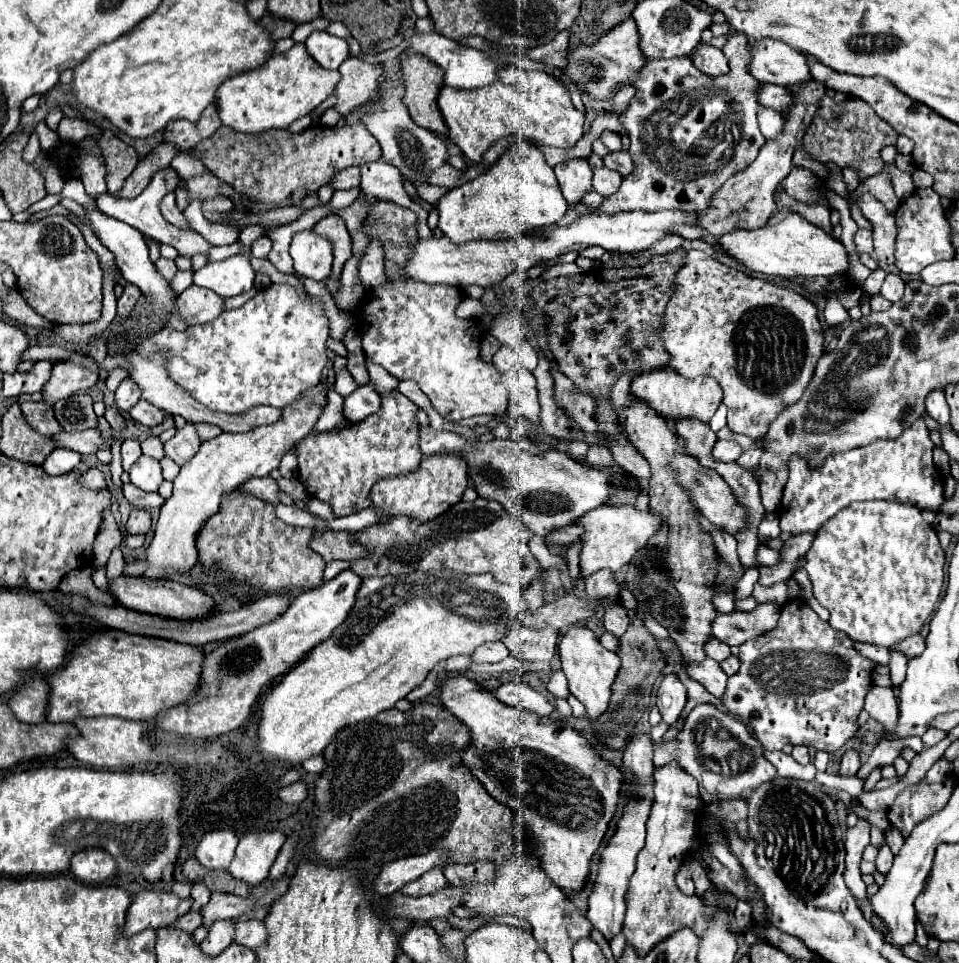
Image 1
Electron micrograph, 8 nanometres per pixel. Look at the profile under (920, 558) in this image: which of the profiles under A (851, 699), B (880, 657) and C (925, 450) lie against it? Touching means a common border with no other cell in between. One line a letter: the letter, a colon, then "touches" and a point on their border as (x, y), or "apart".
A: touches (840, 630)
B: touches (872, 644)
C: touches (871, 500)

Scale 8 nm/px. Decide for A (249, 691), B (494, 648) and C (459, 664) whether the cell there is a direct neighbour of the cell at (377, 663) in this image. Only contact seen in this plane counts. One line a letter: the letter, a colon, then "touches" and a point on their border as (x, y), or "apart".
A: touches (331, 632)
B: touches (486, 643)
C: touches (457, 656)

